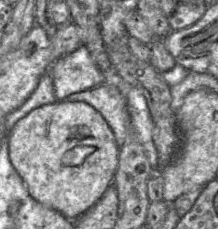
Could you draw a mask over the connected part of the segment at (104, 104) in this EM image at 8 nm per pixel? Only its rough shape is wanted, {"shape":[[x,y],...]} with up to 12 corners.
{"shape":[[115,85],[74,93],[66,101],[97,110],[120,147],[131,130],[127,99]]}

